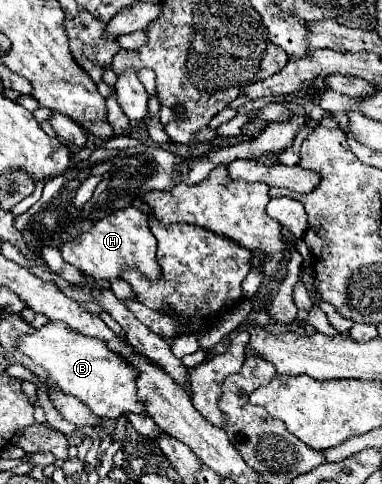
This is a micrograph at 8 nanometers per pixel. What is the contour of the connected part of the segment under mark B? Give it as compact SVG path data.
M48 323L32 335L24 335L16 345L16 351L42 365L48 379L56 383L64 393L78 397L100 419L118 419L124 413L144 413L144 401L136 395L138 369L128 359L108 349L104 339L84 337L66 323Z

